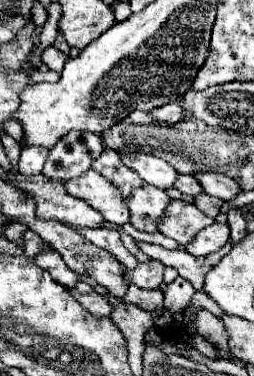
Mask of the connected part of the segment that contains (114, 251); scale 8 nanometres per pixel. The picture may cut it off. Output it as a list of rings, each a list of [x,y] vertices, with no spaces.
[[[73,227],[75,231],[79,231],[85,239],[89,239],[93,245],[109,251],[111,255],[115,255],[127,269],[133,269],[137,265],[137,259],[123,247],[121,239],[119,239],[119,231],[117,229],[89,229],[89,227]]]

